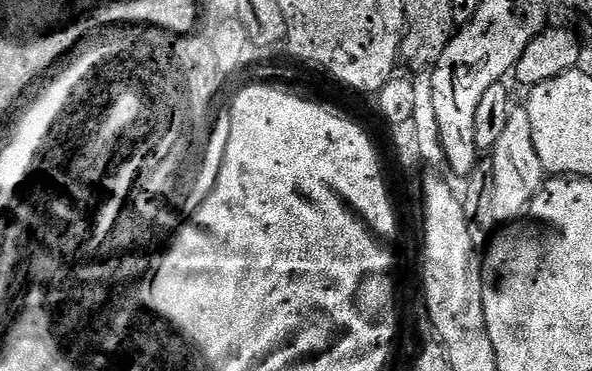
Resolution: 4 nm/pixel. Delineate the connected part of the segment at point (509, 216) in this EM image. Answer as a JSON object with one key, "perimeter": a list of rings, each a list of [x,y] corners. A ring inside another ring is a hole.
{"perimeter":[[[519,105],[512,110],[509,121],[505,121],[505,130],[501,137],[497,137],[497,145],[489,152],[489,158],[493,165],[494,216],[499,225],[507,225],[528,210],[531,198],[545,182],[541,157],[537,157],[537,149],[533,149],[533,131],[529,129],[526,106]]]}

